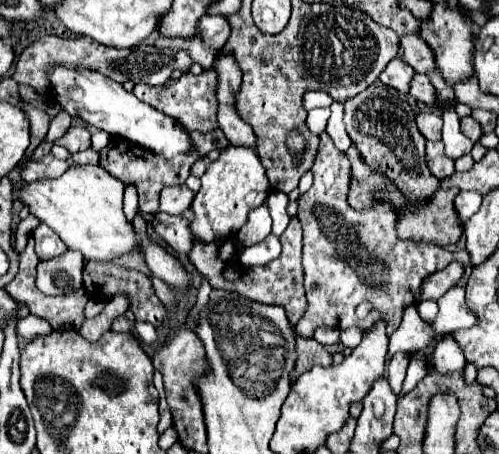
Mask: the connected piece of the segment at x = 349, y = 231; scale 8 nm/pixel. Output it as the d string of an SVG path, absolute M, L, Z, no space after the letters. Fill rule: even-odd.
M323 132L319 136L319 150L313 162L313 186L299 196L299 212L297 218L303 226L303 270L305 270L305 292L307 292L307 310L305 316L297 324L297 332L305 338L313 336L317 326L331 326L331 328L351 328L357 326L361 330L371 328L379 318L389 322L389 334L399 326L403 308L409 304L419 302L421 282L425 276L443 270L451 262L461 262L465 268L471 266L471 256L467 250L449 252L441 246L427 246L427 244L409 244L395 236L395 220L397 214L389 204L375 204L365 212L355 212L345 204L345 192L349 188L349 160L345 154L339 152L331 138ZM369 302L371 310L365 318L357 316L357 306Z

